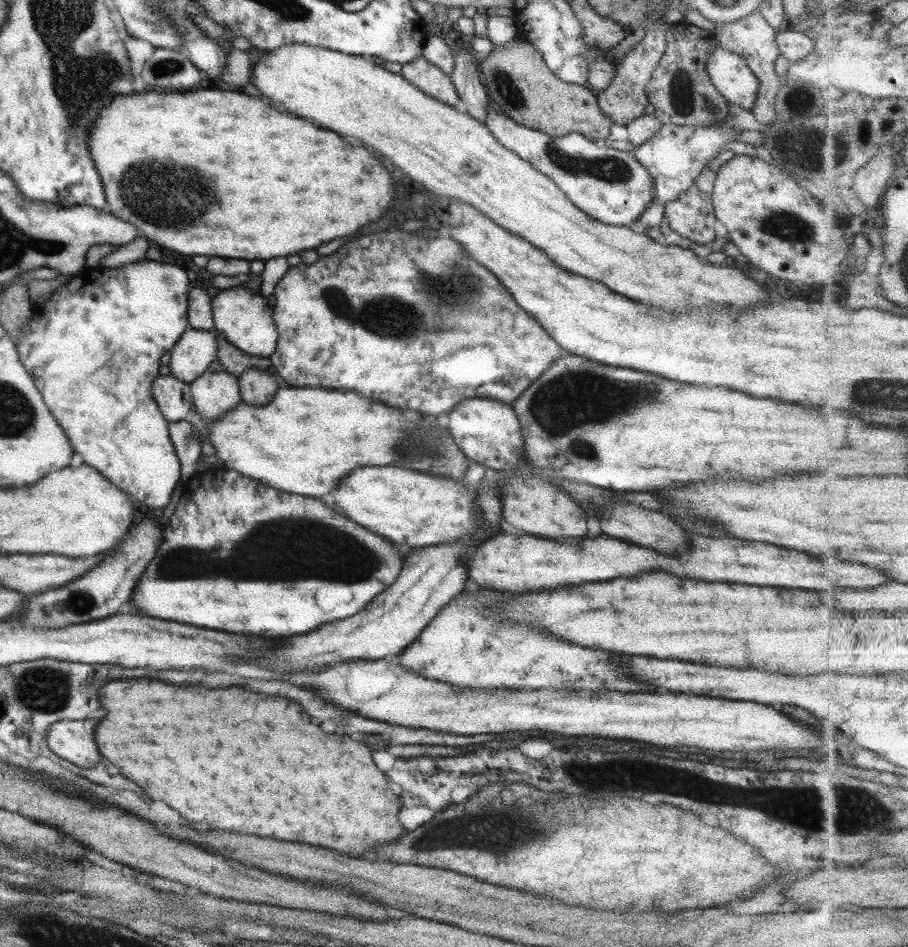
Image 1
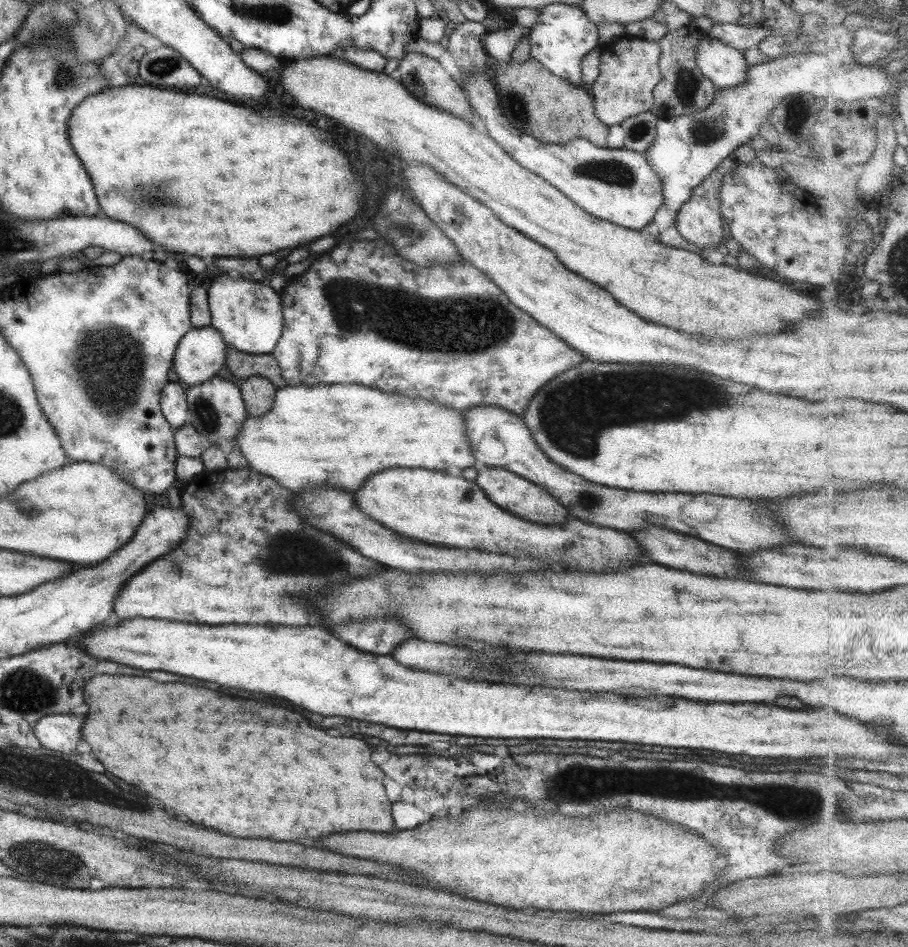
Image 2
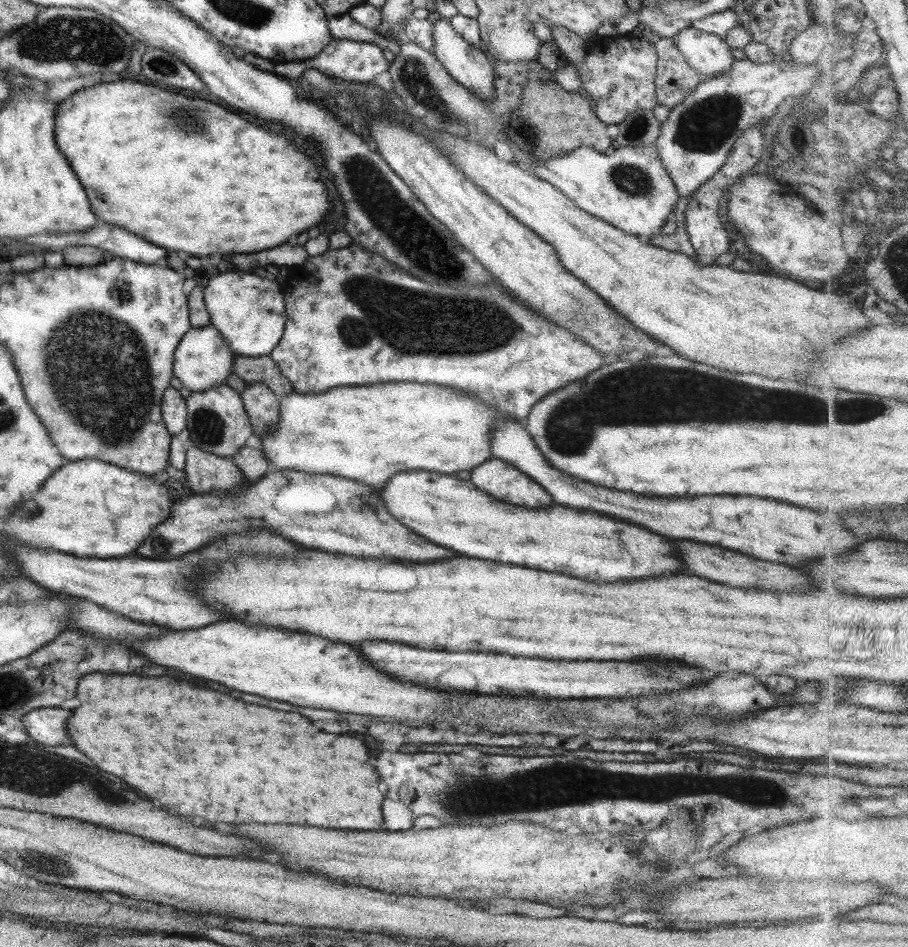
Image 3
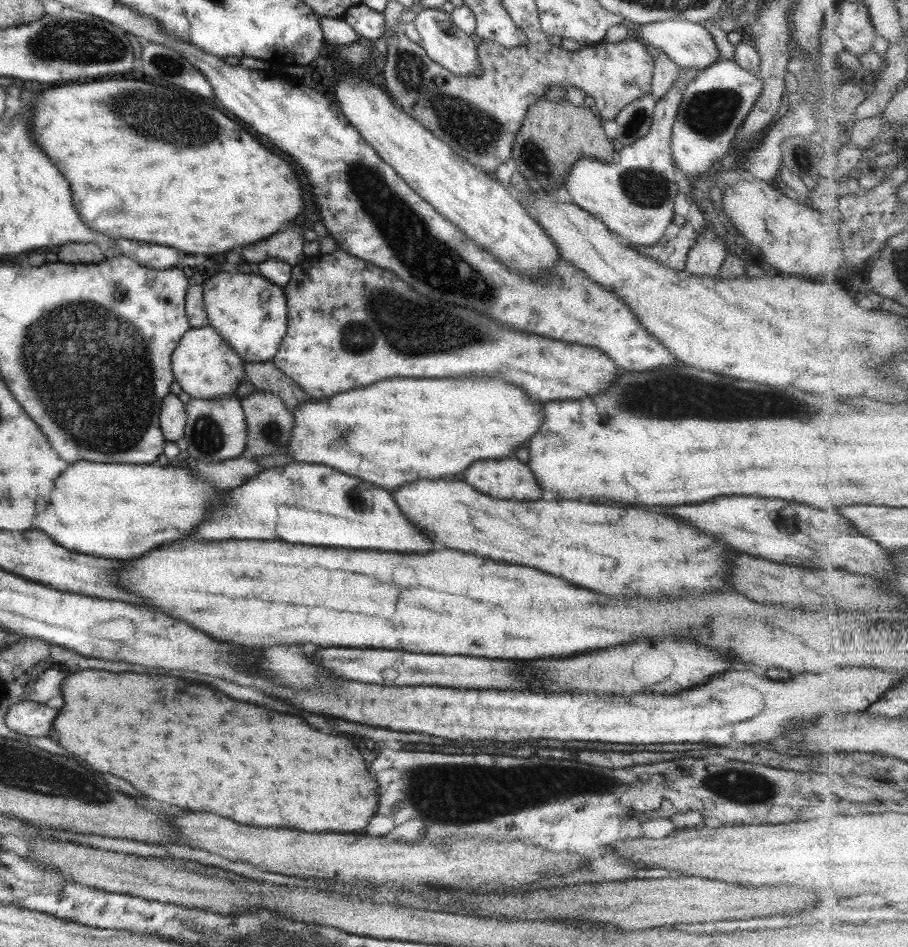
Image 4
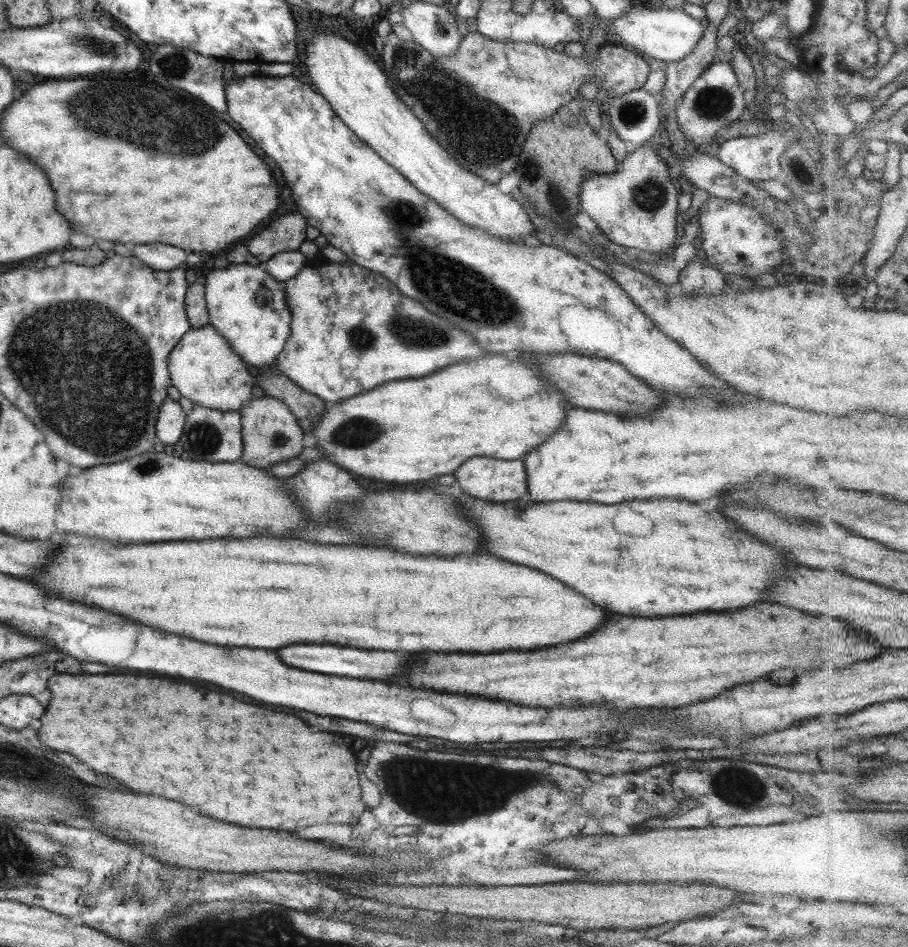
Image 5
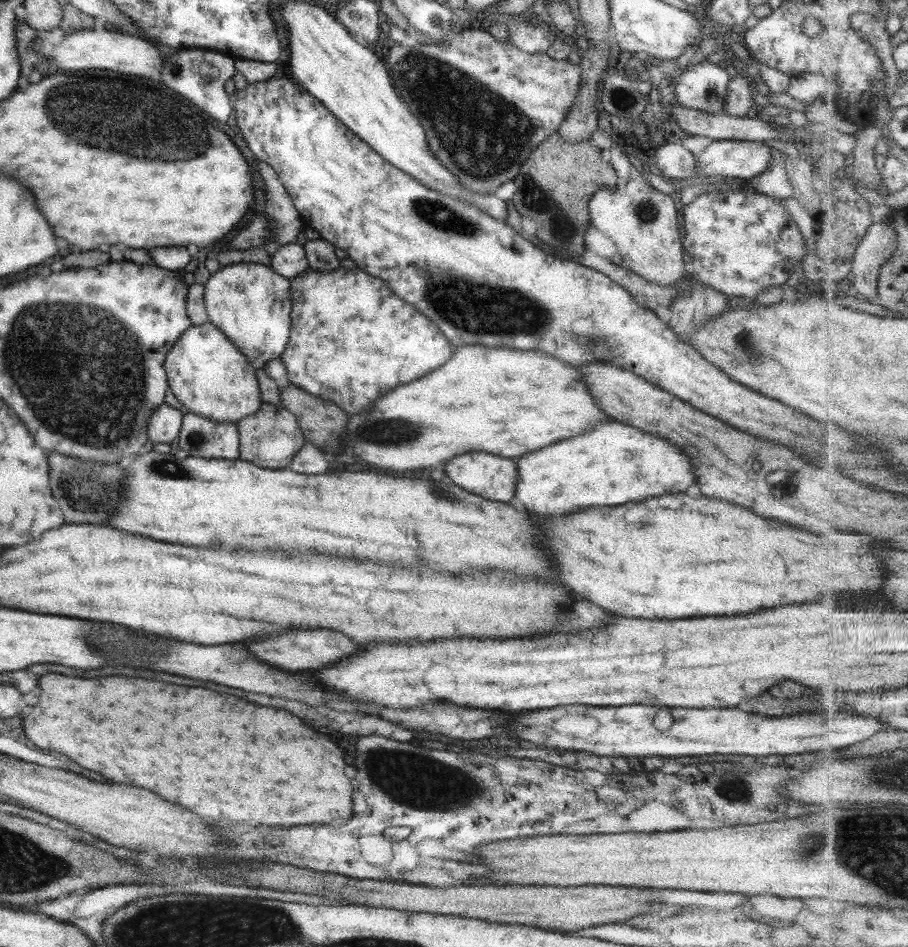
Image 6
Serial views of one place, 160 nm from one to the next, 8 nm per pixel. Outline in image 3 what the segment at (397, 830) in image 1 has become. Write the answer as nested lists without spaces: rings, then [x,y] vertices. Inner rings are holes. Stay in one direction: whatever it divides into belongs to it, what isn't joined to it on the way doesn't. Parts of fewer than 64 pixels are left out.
[[[83,674],[79,678],[75,696],[79,700],[79,706],[71,710],[65,730],[73,746],[83,752],[99,770],[109,772],[117,778],[121,778],[125,784],[129,784],[135,790],[141,790],[147,798],[159,800],[165,806],[175,806],[179,814],[185,816],[199,816],[207,822],[257,822],[257,824],[301,824],[301,826],[319,826],[319,828],[333,828],[333,830],[378,830],[382,823],[381,798],[383,794],[377,788],[377,772],[367,764],[367,750],[365,746],[349,736],[337,736],[337,734],[323,734],[315,730],[307,718],[295,714],[295,712],[279,712],[265,706],[245,704],[241,700],[227,698],[225,694],[219,694],[215,690],[205,690],[191,686],[187,682],[161,676],[161,678],[147,678],[147,676],[101,676],[101,674]]]

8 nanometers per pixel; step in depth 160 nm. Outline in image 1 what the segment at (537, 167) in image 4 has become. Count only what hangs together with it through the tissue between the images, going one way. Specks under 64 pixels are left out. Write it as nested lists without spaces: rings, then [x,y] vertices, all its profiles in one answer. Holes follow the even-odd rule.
[[[513,40],[503,48],[493,48],[479,65],[479,72],[491,105],[520,126],[551,137],[578,133],[598,143],[609,136],[613,121],[599,110],[596,95],[589,86],[559,80],[546,67],[539,51],[526,41]]]

